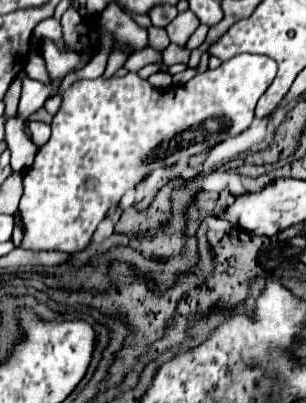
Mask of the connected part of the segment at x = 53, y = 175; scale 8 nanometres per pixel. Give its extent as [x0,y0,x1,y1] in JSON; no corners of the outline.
[19,53,277,251]

